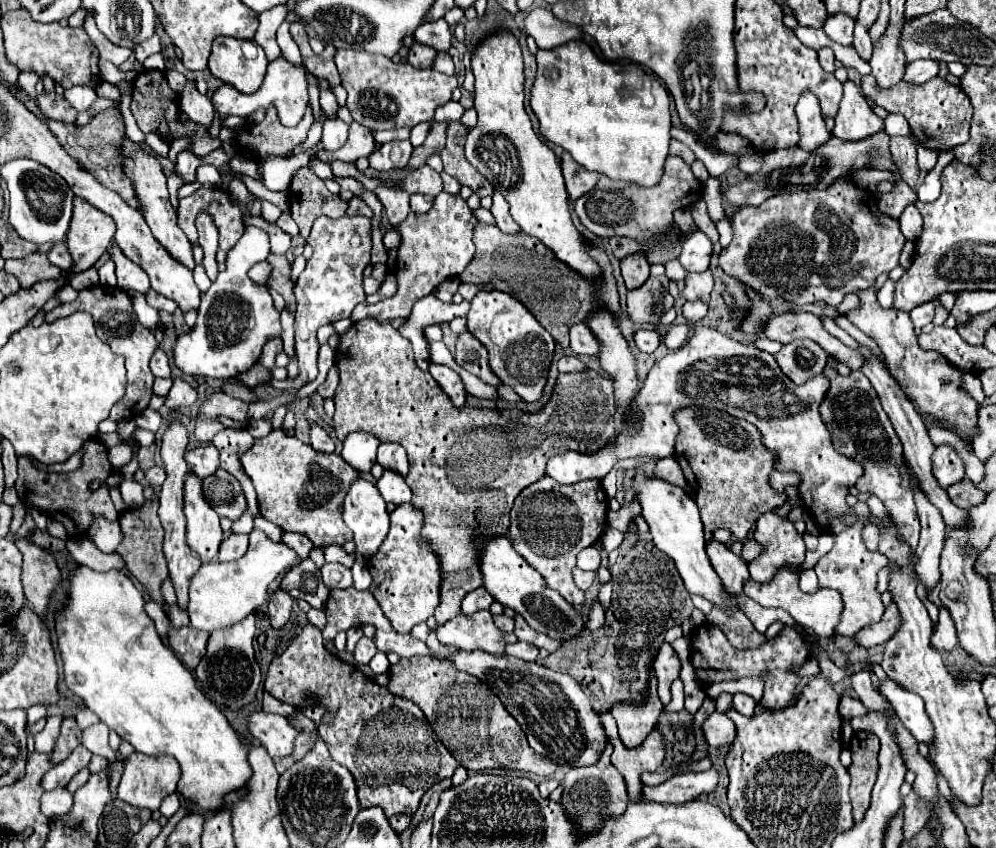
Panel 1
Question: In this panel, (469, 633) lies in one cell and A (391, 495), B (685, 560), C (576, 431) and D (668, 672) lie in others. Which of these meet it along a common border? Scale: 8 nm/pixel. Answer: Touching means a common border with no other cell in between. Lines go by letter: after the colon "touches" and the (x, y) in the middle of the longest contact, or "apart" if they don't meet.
A: apart
B: apart
C: touches (450, 619)
D: apart

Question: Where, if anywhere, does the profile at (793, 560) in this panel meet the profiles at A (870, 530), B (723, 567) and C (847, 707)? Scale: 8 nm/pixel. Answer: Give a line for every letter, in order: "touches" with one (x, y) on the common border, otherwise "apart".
A: apart
B: touches (748, 570)
C: apart

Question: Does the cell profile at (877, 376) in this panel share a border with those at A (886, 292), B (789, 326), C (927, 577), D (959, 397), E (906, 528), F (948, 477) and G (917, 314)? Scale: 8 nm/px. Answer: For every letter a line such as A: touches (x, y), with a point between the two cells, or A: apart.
A: apart
B: touches (860, 358)
C: touches (934, 506)
D: touches (904, 395)
E: touches (890, 421)
F: touches (933, 474)
G: apart

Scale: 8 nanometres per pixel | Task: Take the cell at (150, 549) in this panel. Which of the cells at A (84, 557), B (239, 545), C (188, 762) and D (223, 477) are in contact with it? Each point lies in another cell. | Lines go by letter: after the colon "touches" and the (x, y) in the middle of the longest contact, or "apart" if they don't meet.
A: touches (122, 558)
B: apart
C: touches (135, 580)
D: apart

